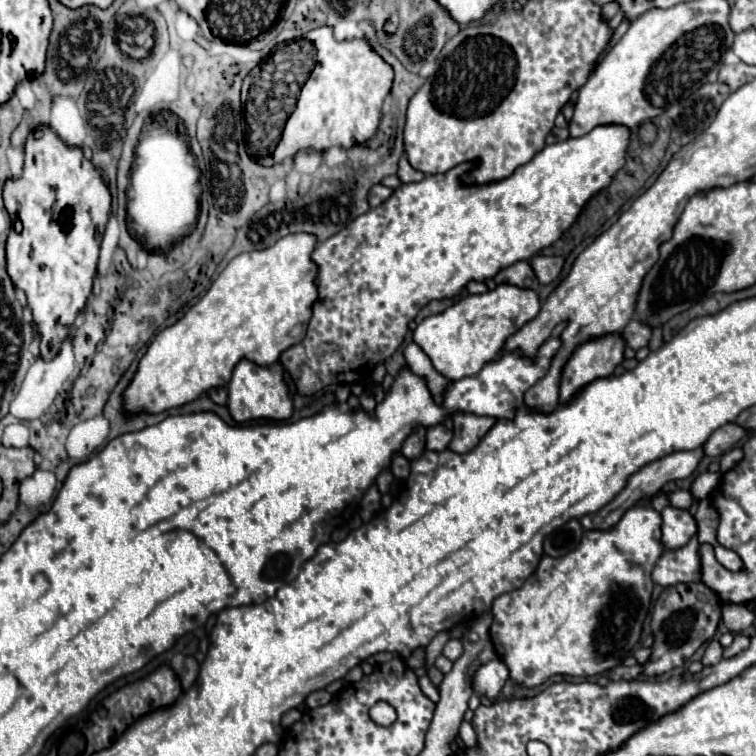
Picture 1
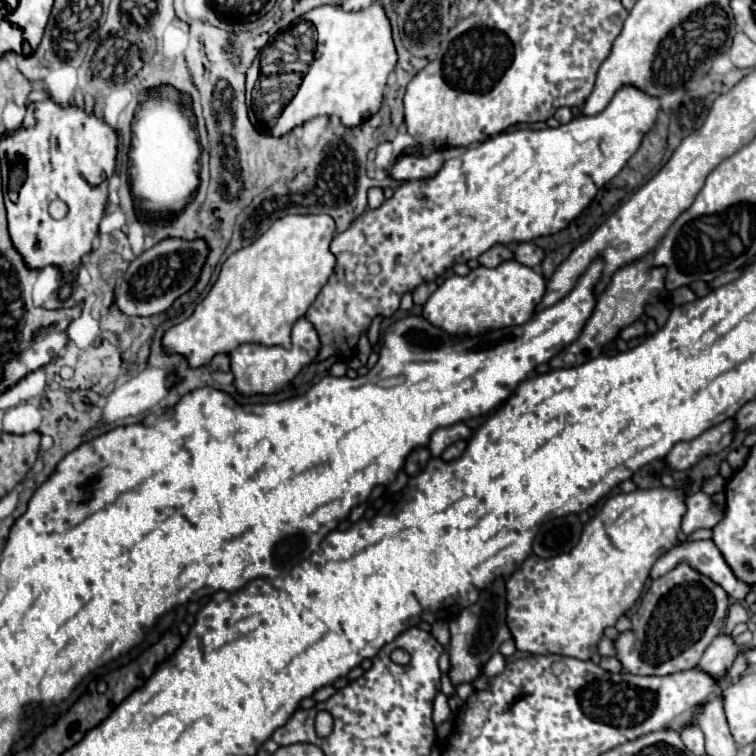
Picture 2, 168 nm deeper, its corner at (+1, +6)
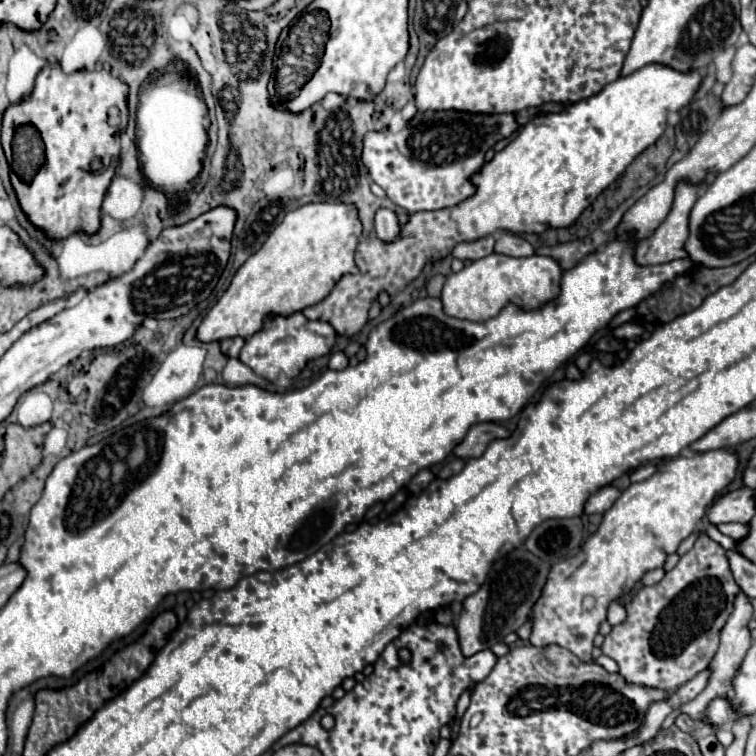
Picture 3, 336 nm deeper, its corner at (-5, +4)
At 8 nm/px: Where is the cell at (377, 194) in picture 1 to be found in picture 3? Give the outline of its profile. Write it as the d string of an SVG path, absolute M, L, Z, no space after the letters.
M381 207L375 213L375 231L377 231L379 239L383 239L383 241L397 239L399 237L399 221L397 221L397 215L391 209Z

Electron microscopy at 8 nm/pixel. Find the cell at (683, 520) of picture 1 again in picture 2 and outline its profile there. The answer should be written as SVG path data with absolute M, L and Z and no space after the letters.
M699 491L687 497L687 513L681 523L681 531L685 535L697 529L713 529L725 517L725 505L713 501L711 495Z

